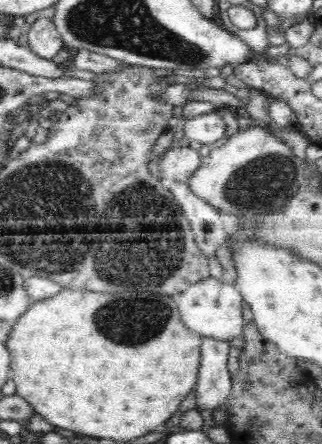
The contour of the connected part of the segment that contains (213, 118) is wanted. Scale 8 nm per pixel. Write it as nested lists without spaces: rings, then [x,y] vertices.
[[[216,110],[186,120],[183,130],[185,138],[190,141],[196,140],[202,145],[210,145],[213,142],[226,139],[224,135],[226,124]]]

